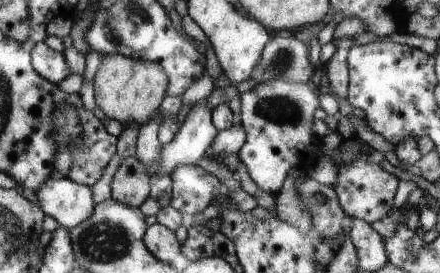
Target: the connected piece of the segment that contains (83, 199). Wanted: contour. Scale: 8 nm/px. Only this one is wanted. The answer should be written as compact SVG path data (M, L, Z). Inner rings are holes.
M55 169L35 194L44 214L49 214L67 230L88 221L96 205L89 186L77 184Z

